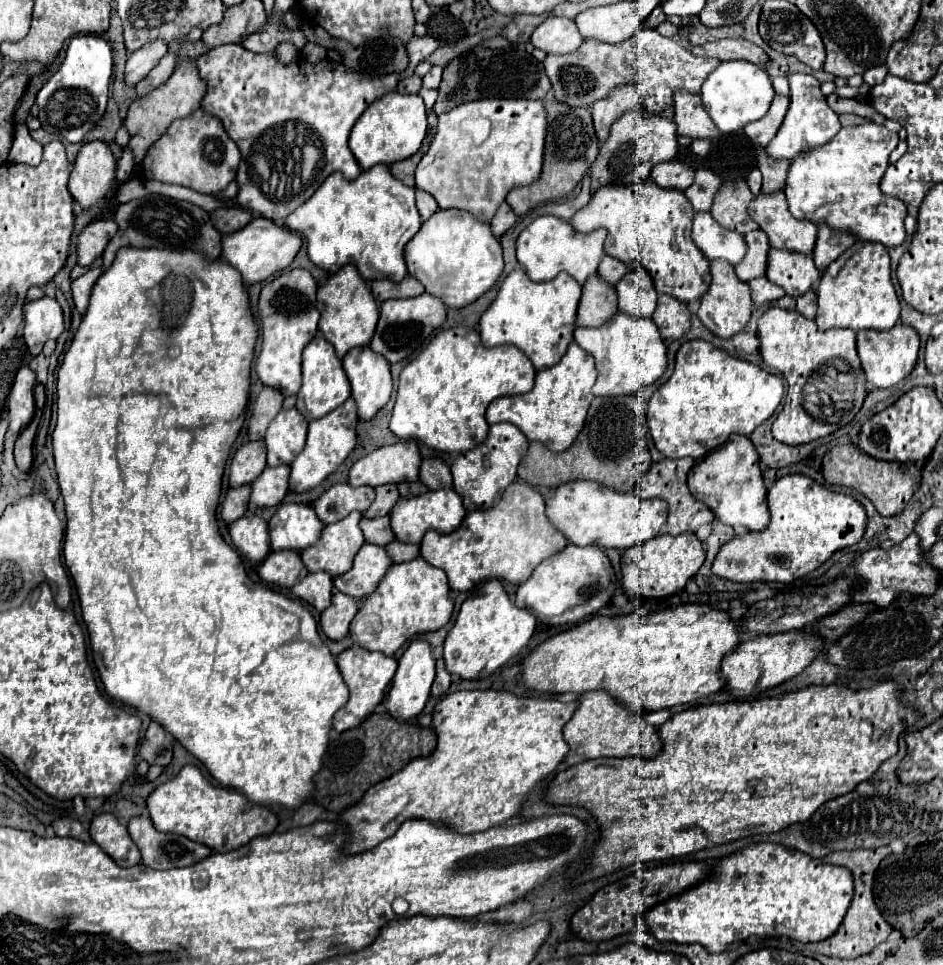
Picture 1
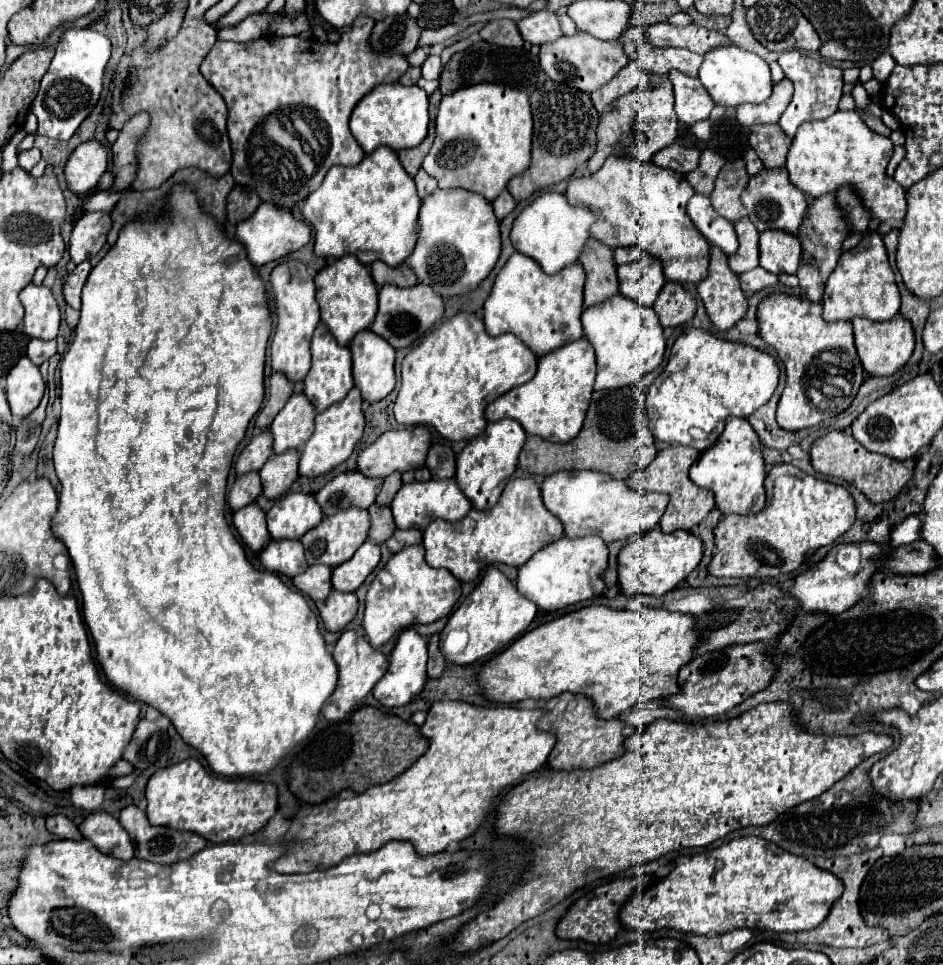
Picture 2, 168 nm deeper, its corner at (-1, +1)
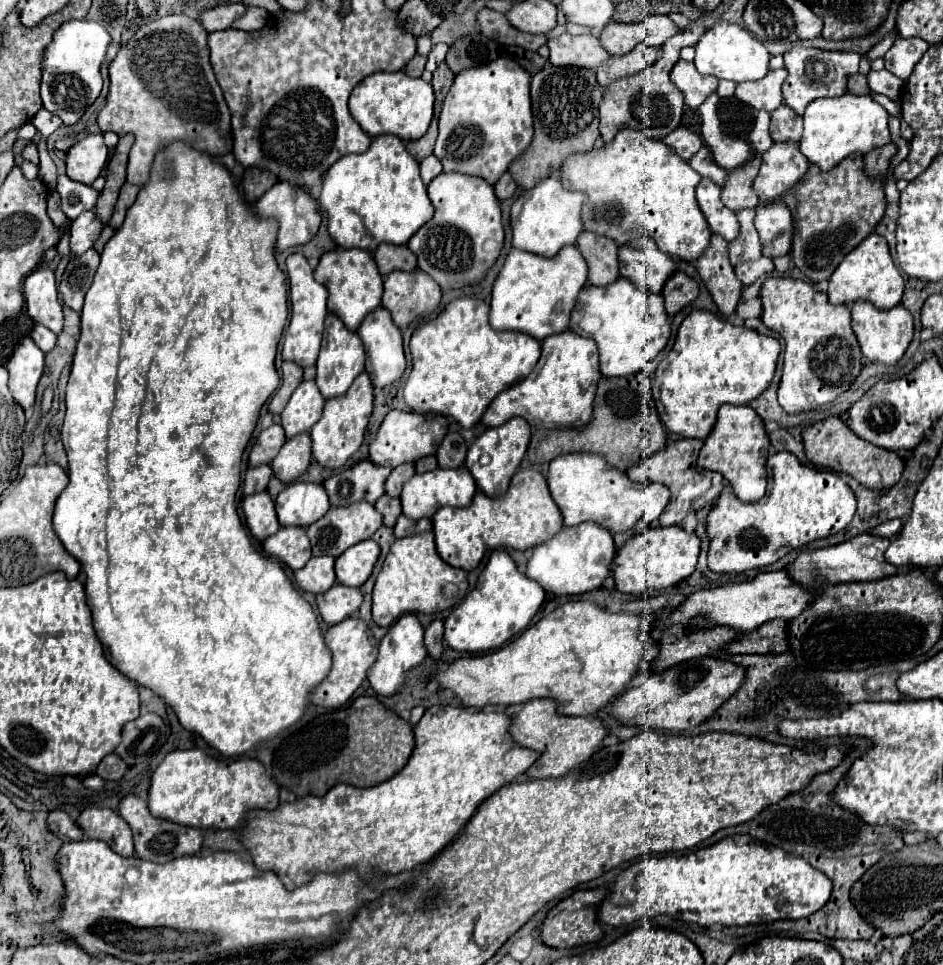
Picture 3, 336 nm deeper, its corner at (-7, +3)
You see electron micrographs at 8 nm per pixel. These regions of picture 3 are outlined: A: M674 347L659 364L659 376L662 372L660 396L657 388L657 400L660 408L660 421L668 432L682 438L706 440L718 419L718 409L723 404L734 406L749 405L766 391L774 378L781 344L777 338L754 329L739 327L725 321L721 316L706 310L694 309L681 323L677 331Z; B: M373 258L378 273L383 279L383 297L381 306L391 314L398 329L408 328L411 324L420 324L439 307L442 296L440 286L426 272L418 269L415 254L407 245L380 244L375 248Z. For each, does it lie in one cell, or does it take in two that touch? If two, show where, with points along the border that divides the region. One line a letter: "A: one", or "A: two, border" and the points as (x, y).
A: one
B: two, border (417, 269), (412, 271), (394, 269), (383, 277)

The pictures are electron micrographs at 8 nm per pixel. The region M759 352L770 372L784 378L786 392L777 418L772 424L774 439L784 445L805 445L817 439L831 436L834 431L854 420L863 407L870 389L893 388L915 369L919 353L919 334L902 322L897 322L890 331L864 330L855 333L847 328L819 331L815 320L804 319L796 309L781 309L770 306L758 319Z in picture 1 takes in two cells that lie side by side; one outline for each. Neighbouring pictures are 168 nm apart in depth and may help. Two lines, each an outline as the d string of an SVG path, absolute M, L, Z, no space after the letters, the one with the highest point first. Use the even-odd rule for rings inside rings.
M770 306L758 319L759 352L770 372L784 378L786 392L777 418L772 424L774 439L784 445L805 445L817 439L831 436L834 431L845 427L854 420L863 407L869 388L856 349L855 331L847 328L834 328L819 331L815 320L804 319L796 309L781 309Z
M897 322L890 331L864 330L858 332L856 336L856 349L869 389L893 388L915 369L920 338L910 325Z

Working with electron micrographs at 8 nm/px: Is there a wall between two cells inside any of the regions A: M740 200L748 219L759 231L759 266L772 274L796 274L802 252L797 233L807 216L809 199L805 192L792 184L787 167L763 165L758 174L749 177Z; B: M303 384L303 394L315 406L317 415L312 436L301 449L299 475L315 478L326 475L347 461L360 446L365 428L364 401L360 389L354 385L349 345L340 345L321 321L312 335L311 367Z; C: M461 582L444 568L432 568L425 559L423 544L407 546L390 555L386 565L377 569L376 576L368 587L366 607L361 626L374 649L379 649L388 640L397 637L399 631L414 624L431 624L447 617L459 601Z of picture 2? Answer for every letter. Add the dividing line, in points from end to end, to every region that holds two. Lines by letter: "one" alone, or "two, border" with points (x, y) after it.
A: two, border (759, 232), (764, 229), (784, 229), (796, 235)
B: two, border (355, 387), (342, 399), (317, 413)
C: one

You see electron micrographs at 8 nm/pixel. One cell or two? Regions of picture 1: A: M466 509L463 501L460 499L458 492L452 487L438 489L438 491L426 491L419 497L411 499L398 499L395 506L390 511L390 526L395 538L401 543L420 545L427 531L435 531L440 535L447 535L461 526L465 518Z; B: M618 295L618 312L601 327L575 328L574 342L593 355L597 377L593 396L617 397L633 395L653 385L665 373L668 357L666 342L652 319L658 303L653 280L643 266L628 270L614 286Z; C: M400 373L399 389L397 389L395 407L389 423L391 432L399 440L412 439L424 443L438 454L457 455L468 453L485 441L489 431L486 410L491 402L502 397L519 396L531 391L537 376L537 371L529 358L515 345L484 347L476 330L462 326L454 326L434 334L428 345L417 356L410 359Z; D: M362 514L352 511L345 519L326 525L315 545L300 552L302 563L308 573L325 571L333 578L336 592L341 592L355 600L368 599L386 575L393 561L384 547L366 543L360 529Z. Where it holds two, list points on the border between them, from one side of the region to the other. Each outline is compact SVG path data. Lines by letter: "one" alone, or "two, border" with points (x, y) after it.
A: one
B: two, border (618, 312), (631, 314), (636, 317), (651, 318)
C: one
D: two, border (365, 542), (354, 555), (352, 565), (333, 578)

